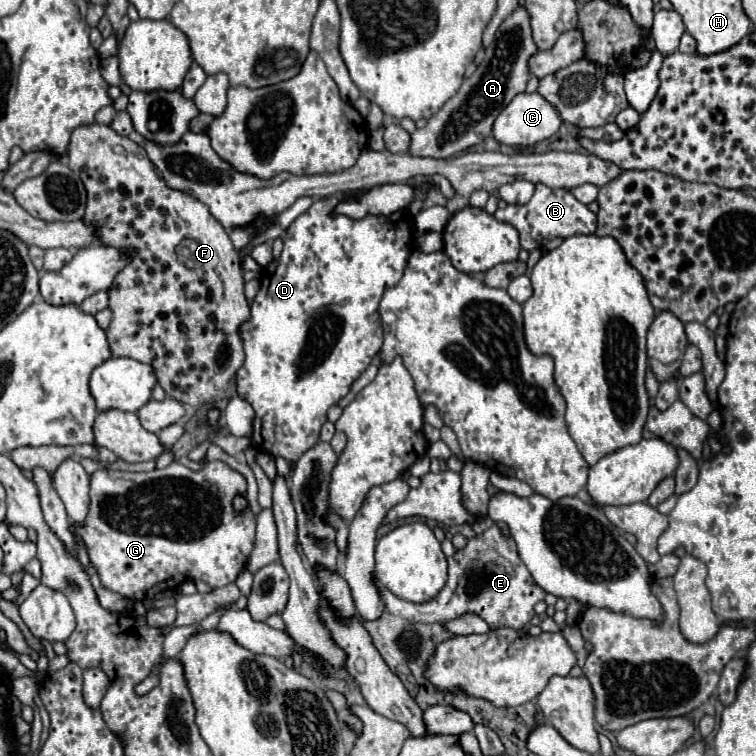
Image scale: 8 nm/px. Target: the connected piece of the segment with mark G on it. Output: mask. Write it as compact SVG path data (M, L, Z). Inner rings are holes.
M174 461L164 469L122 473L120 477L108 469L98 469L90 477L88 515L82 525L74 527L88 551L90 563L96 567L102 587L120 593L130 601L152 599L158 591L178 589L184 581L194 579L216 589L236 579L236 575L246 567L254 547L256 519L250 509L244 515L234 513L232 499L236 493L246 493L246 479L222 461L206 463L200 471L192 471Z

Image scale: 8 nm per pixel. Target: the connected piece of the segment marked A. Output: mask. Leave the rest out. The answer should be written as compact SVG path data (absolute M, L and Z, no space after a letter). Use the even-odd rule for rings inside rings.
M518 7L510 17L502 21L502 25L496 31L496 39L492 45L486 47L486 55L482 65L464 79L458 93L448 99L442 109L432 115L426 123L426 127L416 129L412 133L410 143L410 155L420 157L436 157L446 159L454 153L460 153L476 143L482 143L486 137L492 135L492 125L498 113L518 95L526 89L526 81L530 77L528 73L528 57L536 53L538 47L532 39L528 13L524 7Z

